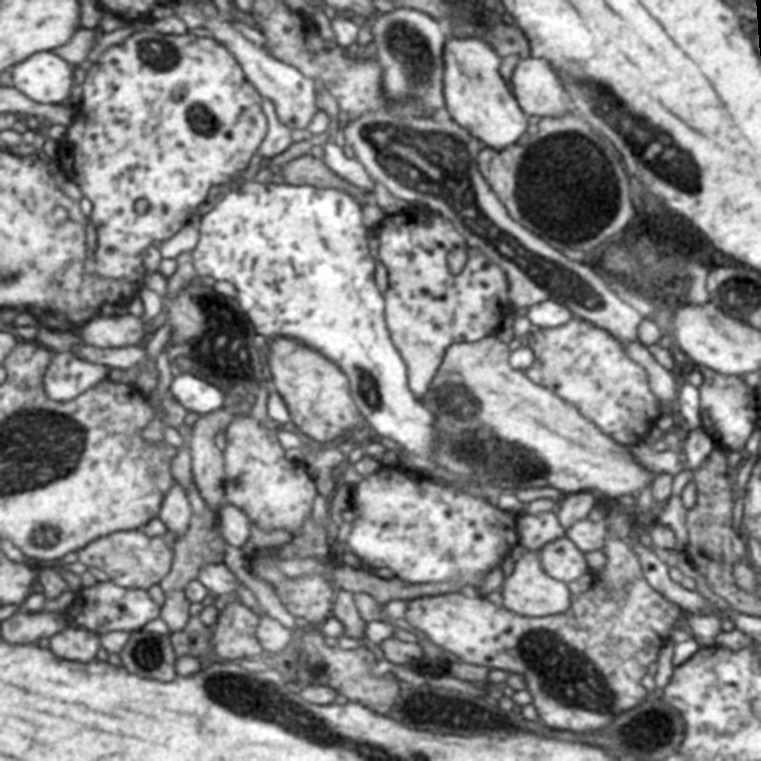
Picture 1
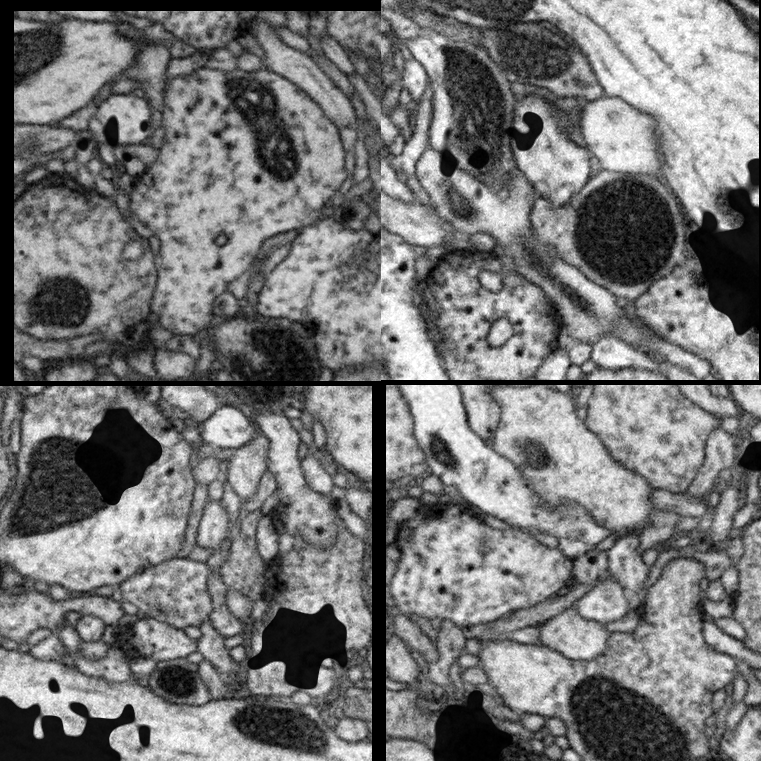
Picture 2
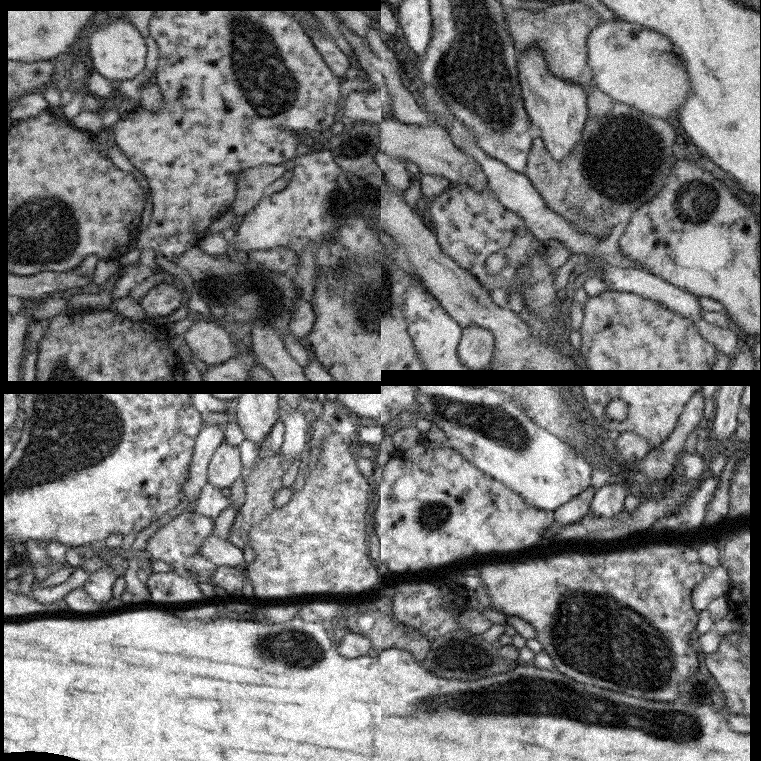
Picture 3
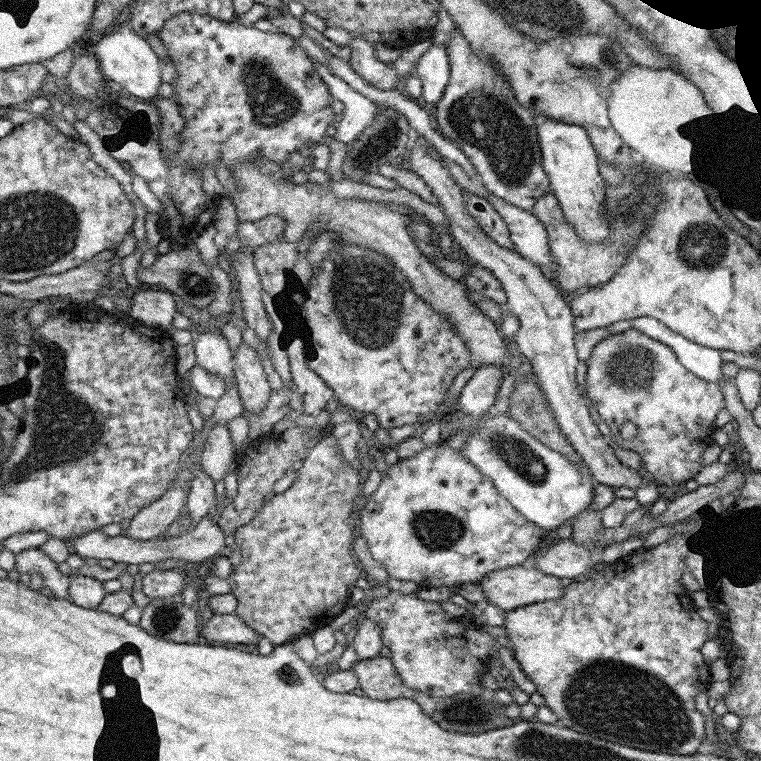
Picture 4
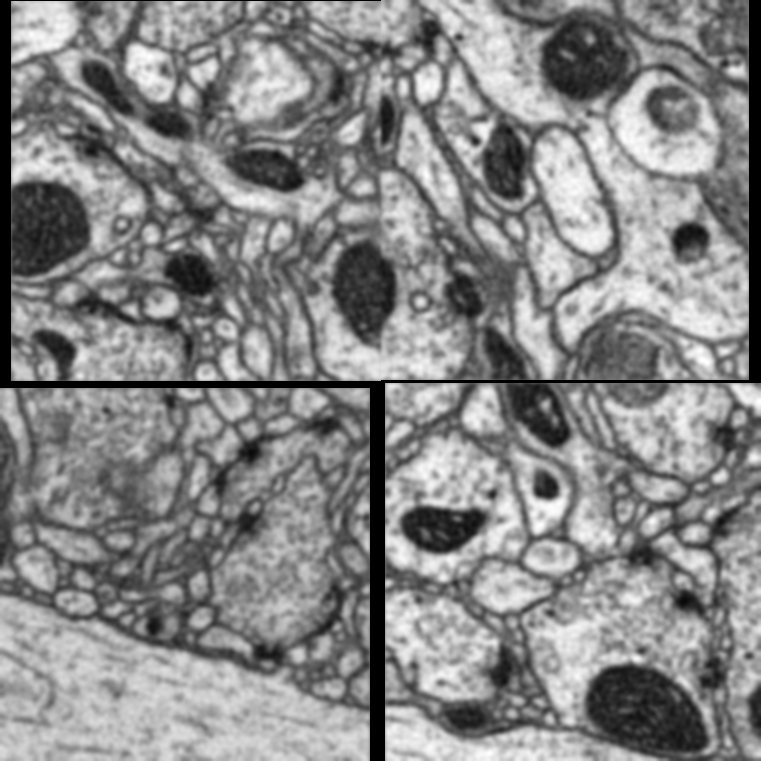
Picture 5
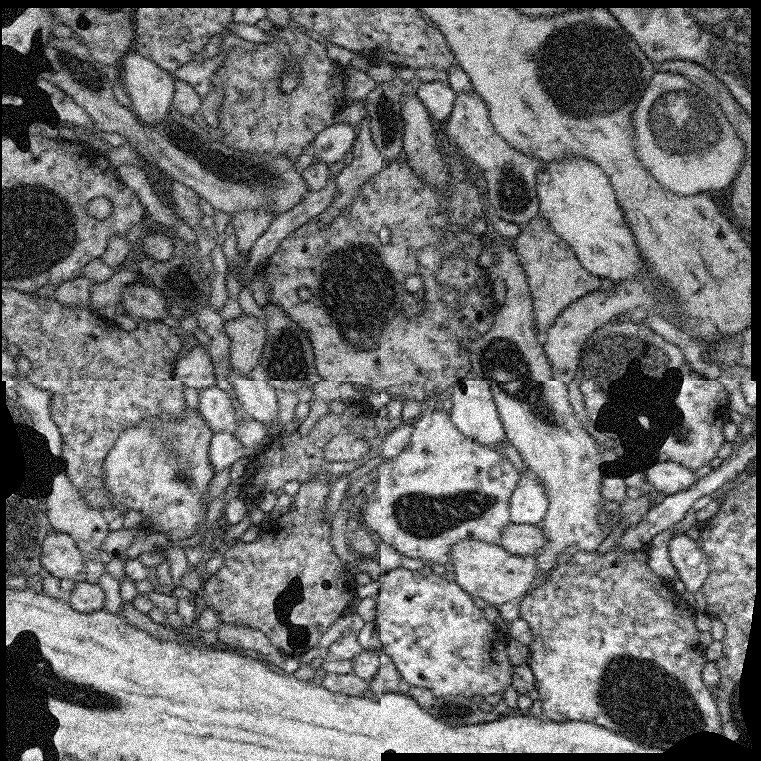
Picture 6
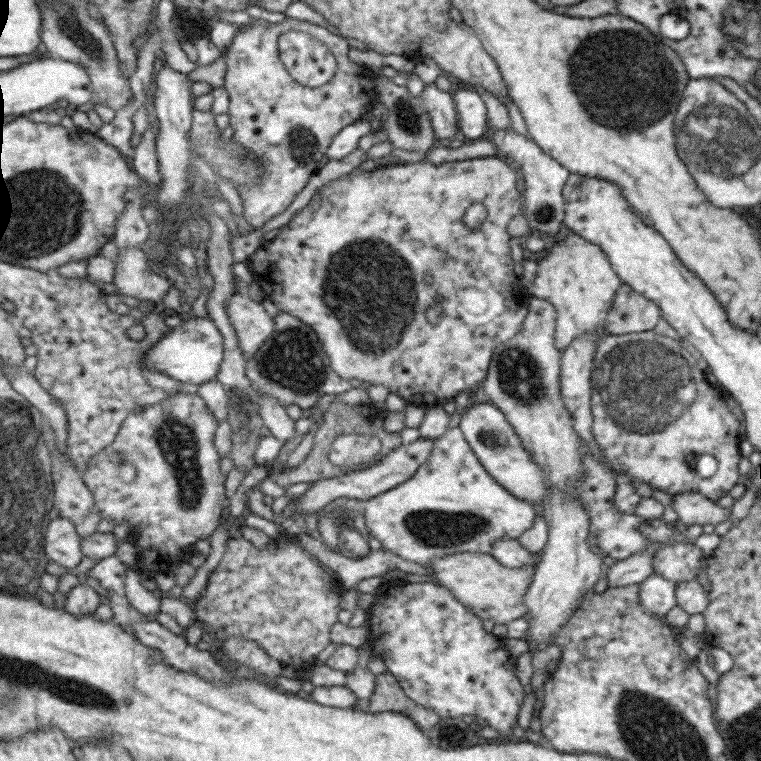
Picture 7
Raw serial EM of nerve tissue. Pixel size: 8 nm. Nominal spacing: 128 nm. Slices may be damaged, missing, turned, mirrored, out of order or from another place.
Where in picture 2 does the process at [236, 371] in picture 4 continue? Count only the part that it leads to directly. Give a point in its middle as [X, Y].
[248, 463]

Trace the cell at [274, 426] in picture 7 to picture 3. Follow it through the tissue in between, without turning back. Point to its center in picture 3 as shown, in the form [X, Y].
[213, 344]

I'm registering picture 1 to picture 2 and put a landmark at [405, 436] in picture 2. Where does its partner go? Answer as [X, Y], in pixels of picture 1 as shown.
[348, 395]

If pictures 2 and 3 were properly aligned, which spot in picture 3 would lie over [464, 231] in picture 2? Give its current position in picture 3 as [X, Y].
[461, 159]

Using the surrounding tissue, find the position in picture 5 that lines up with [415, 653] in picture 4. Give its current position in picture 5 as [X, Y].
[419, 655]

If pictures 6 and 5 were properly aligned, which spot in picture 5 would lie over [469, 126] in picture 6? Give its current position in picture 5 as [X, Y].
[466, 117]

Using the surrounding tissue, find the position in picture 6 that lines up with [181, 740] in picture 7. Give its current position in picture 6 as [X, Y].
[192, 739]

